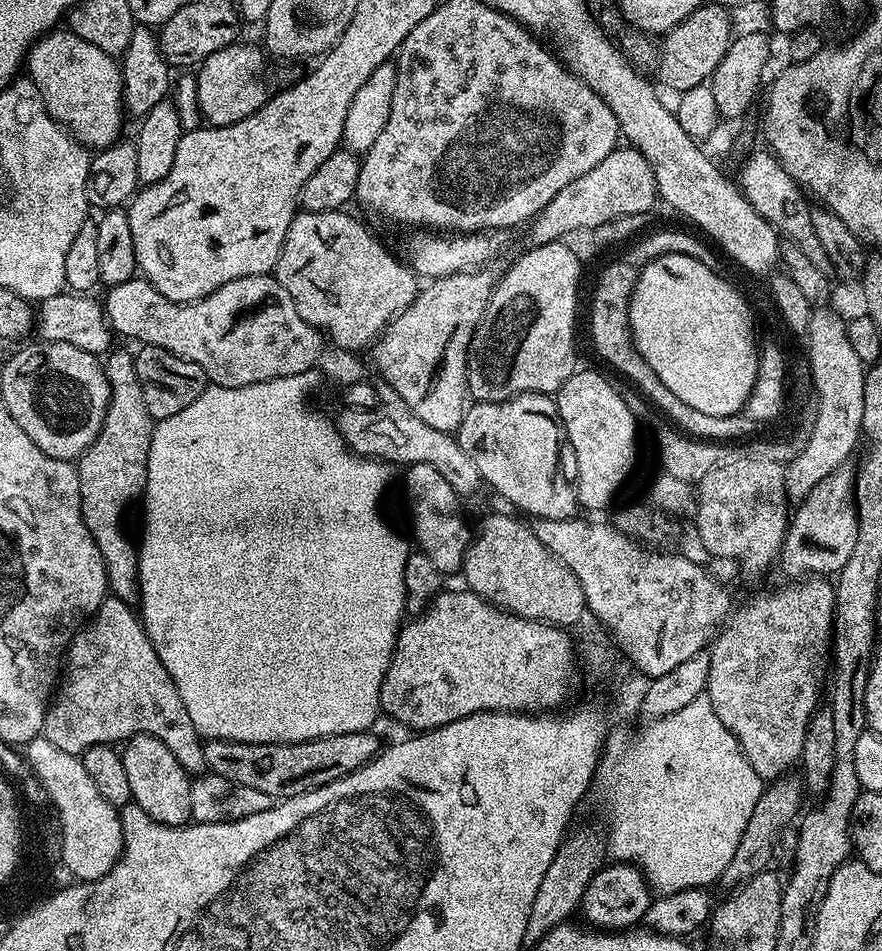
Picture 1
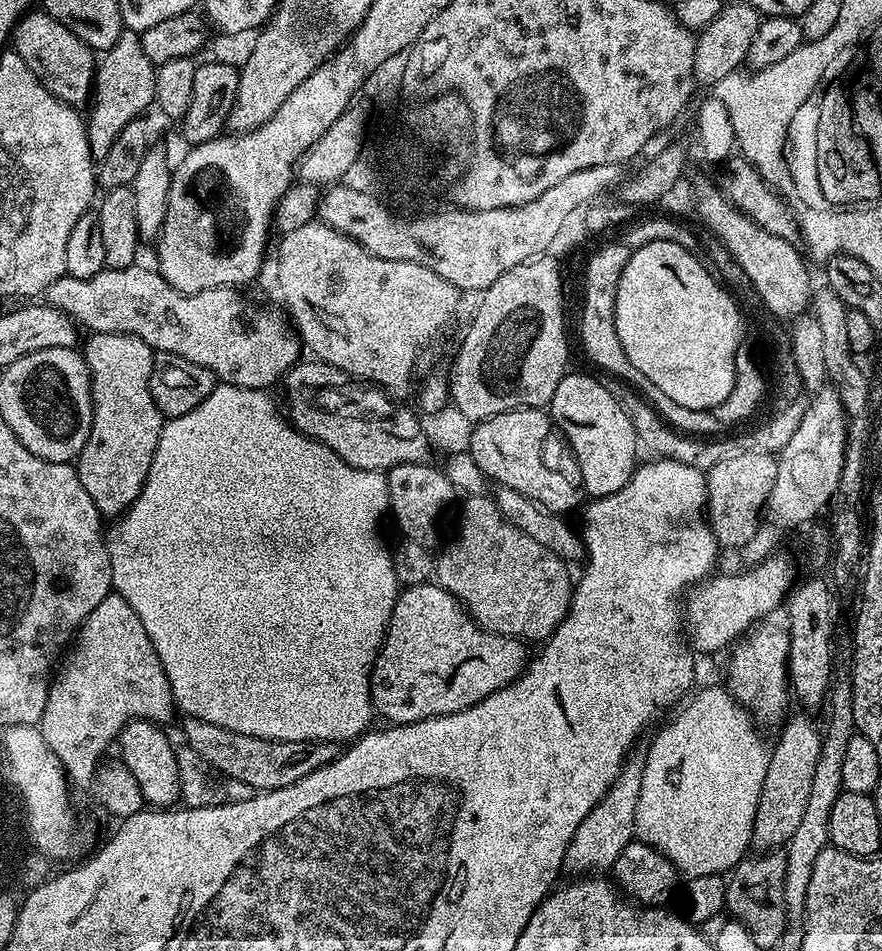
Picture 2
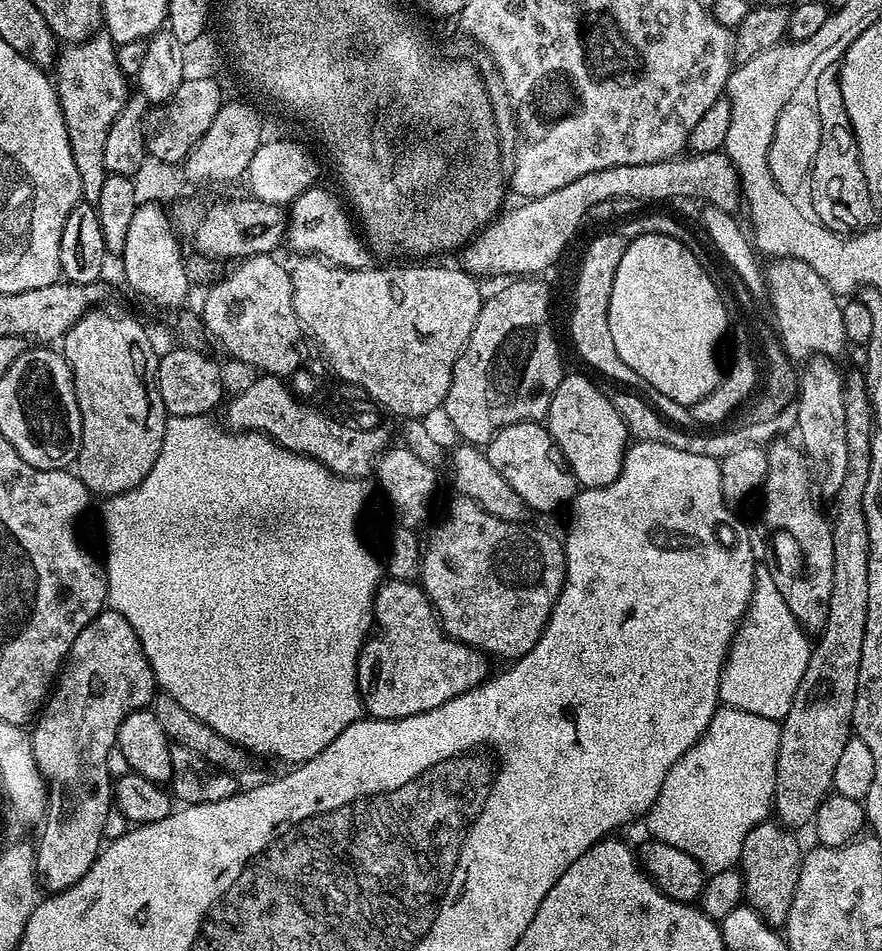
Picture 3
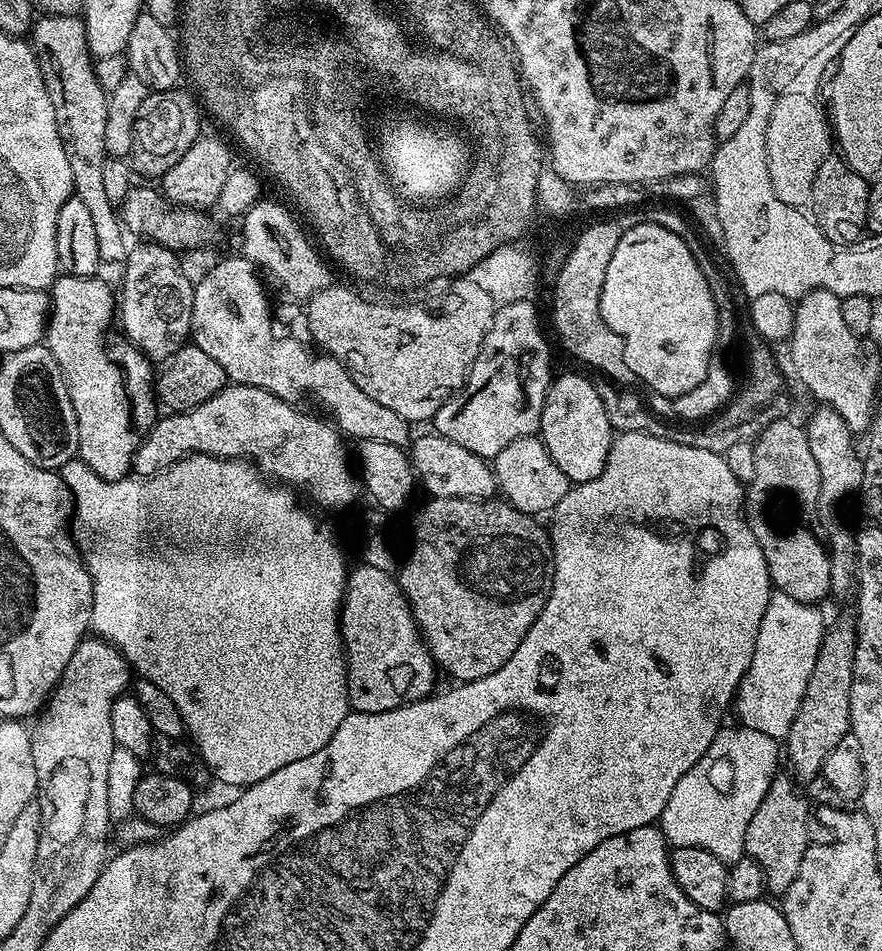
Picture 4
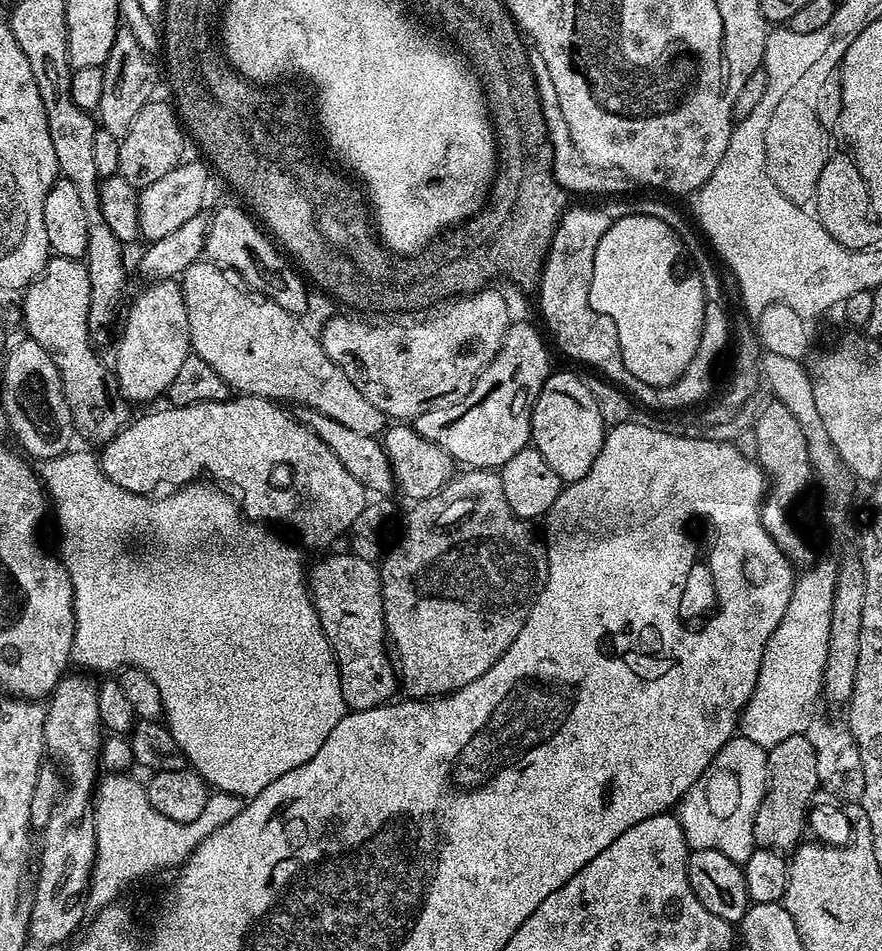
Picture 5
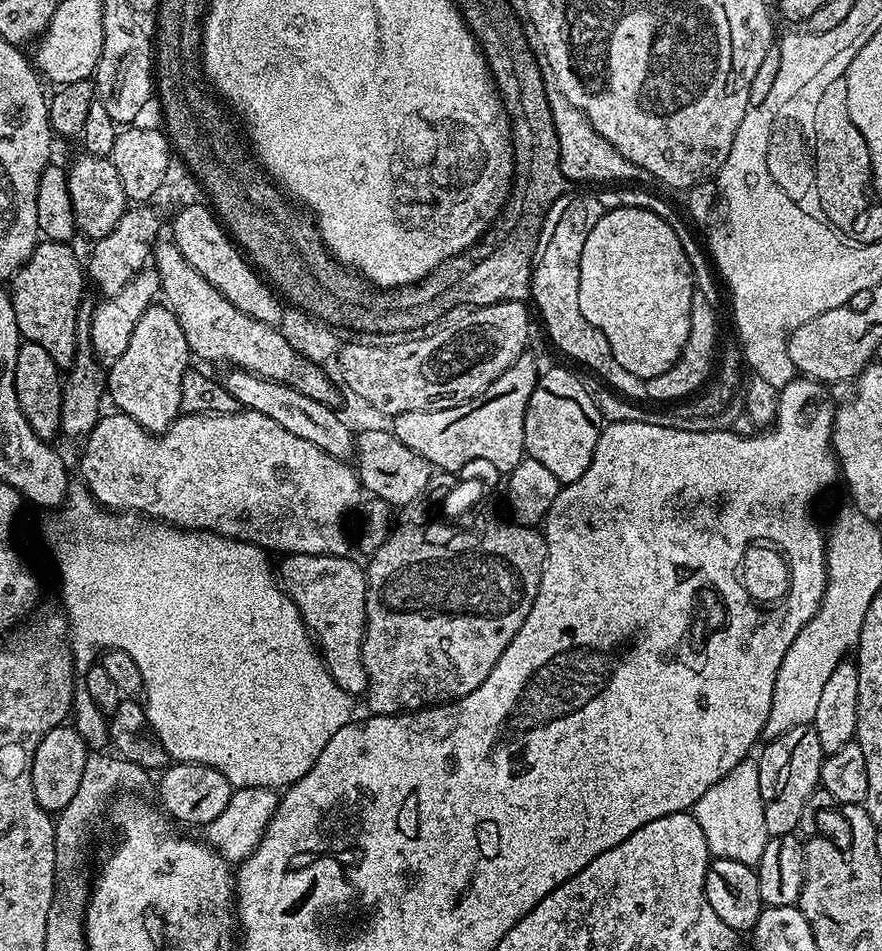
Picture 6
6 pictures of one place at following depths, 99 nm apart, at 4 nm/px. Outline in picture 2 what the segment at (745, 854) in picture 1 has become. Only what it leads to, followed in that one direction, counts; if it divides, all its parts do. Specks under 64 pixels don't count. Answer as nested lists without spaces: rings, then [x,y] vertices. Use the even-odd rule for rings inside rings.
[[[800,715],[804,716],[796,716],[783,725],[785,728],[776,740],[776,749],[771,749],[766,766],[766,782],[762,782],[762,794],[754,814],[753,849],[783,849],[788,840],[794,838],[794,830],[798,830],[802,814],[806,814],[806,802],[810,798],[810,785],[814,783],[814,770],[818,767],[823,739],[821,725],[816,725],[808,717],[811,715]]]

